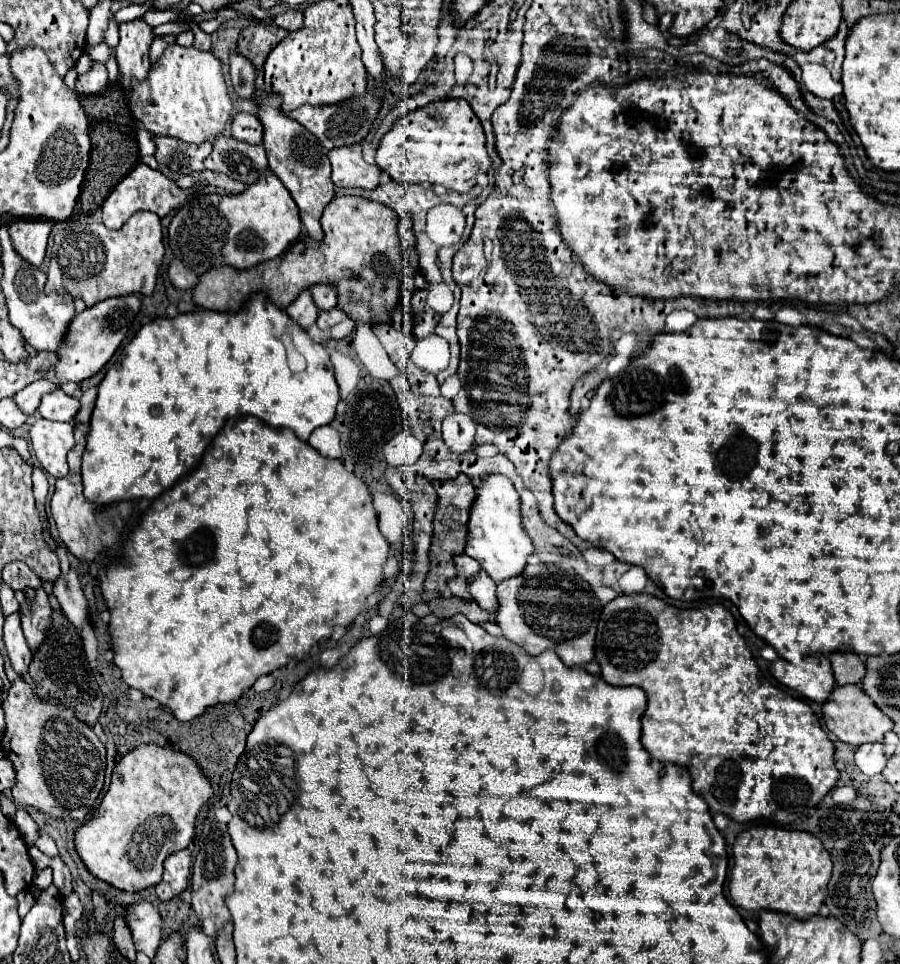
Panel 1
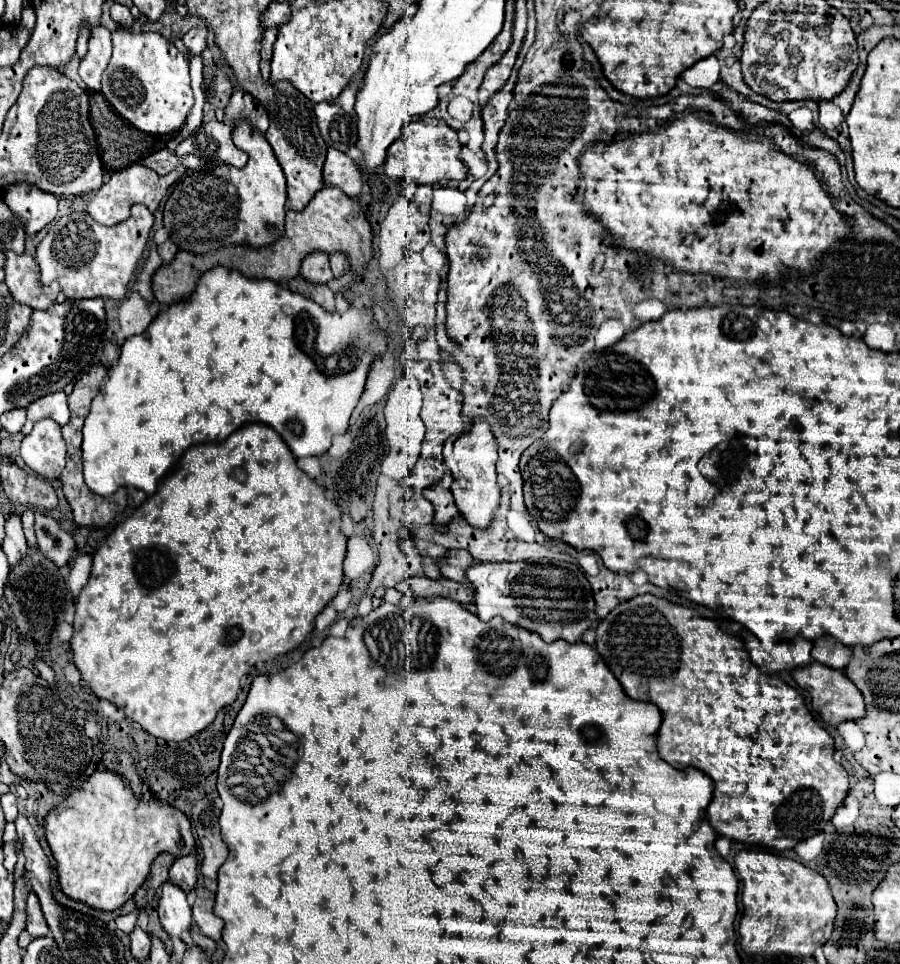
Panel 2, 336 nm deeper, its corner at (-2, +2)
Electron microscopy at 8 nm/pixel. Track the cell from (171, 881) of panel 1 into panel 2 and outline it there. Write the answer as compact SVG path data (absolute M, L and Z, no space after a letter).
M186 855L186 857L180 857L174 861L174 865L170 867L170 881L174 885L178 885L184 893L190 893L196 885L196 879L198 879L198 861L194 855Z

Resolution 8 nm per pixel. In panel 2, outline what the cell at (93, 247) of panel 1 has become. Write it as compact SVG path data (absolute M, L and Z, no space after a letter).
M134 205L132 215L116 227L104 227L96 223L86 211L54 219L48 225L46 237L36 247L36 261L42 273L40 281L44 285L58 281L68 299L102 297L122 301L146 249L152 223L154 217L146 205Z

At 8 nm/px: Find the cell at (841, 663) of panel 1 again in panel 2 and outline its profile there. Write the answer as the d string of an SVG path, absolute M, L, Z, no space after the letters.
M820 637L820 641L814 641L812 659L832 669L840 669L840 671L846 669L850 655L852 655L852 649L846 645L840 645L840 641L832 641L832 637Z

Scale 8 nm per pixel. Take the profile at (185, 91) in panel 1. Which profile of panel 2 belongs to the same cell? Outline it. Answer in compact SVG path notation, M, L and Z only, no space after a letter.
M116 29L112 33L112 59L104 71L102 95L114 111L136 129L164 135L178 131L194 105L186 57L162 33L130 33Z

